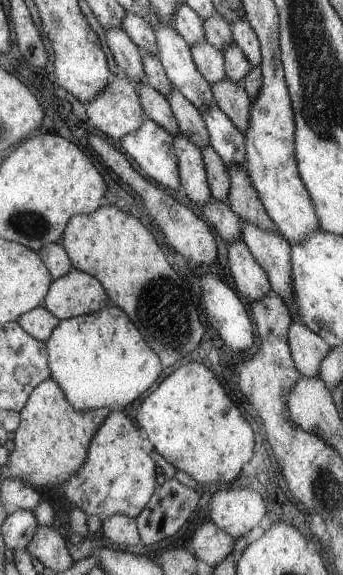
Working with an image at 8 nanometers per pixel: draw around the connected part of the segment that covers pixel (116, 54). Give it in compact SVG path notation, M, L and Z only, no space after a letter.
M107 27L104 34L114 62L123 70L125 78L135 84L145 80L142 52L128 34L121 27Z

